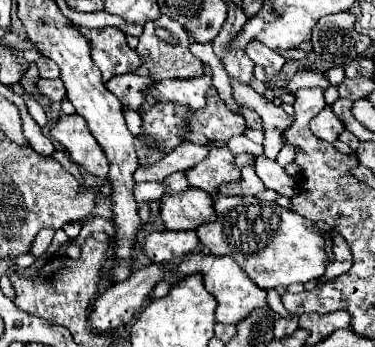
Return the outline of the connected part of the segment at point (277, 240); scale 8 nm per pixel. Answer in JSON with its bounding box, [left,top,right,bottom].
[196,197,334,287]

